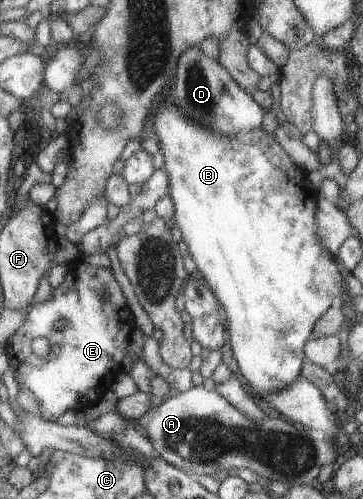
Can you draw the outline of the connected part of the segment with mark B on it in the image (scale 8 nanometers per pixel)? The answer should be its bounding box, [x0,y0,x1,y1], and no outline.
[152,102,346,399]

